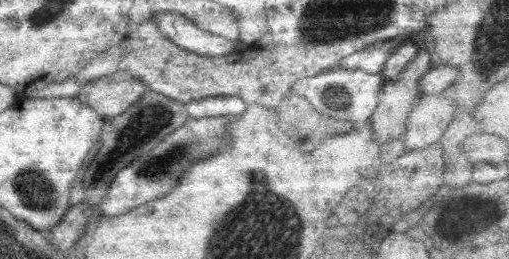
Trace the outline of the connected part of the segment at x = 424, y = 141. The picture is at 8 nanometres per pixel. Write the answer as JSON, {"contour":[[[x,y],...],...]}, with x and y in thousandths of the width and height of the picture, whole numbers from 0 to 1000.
{"contour":[[[866,371],[823,378],[800,471],[796,571],[827,579],[855,556],[878,502],[882,471],[890,463],[894,425],[898,409],[882,378],[866,378]]]}

